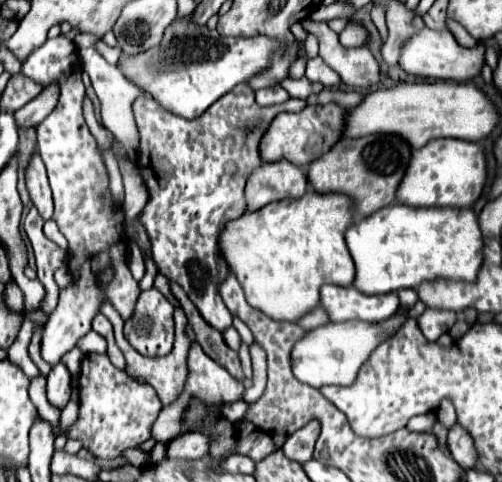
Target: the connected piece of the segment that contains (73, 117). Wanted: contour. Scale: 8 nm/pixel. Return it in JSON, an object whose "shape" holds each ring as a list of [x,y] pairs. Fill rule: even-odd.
{"shape":[[[65,37],[47,39],[37,51],[29,55],[29,59],[23,63],[21,73],[31,77],[33,81],[39,81],[39,85],[43,87],[53,83],[59,85],[59,101],[53,113],[37,125],[39,153],[45,161],[49,183],[53,189],[53,219],[59,231],[69,241],[67,267],[71,273],[71,283],[59,291],[59,303],[51,311],[41,339],[41,357],[51,365],[57,365],[63,353],[73,349],[75,343],[85,333],[89,333],[91,321],[95,313],[101,311],[101,305],[105,301],[109,301],[121,315],[121,319],[127,321],[135,311],[135,303],[141,289],[139,281],[133,279],[127,267],[123,205],[117,203],[109,191],[107,167],[97,149],[97,141],[89,133],[81,113],[85,87],[81,81],[77,47]],[[103,269],[111,269],[113,279],[101,287],[99,273]]]}

